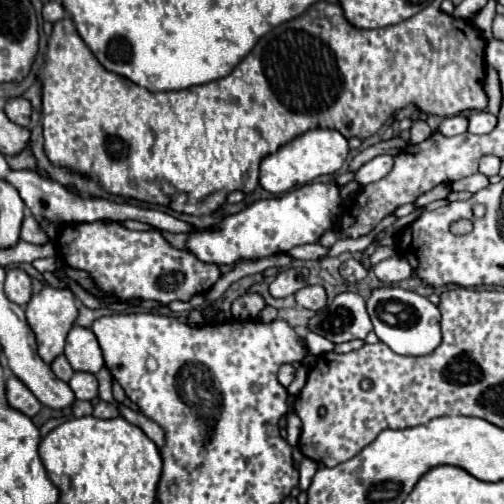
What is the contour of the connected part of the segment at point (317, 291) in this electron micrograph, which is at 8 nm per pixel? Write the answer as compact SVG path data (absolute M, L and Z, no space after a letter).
M305 286L299 292L295 292L295 300L297 300L297 306L301 306L301 308L321 310L327 302L327 296L321 286Z

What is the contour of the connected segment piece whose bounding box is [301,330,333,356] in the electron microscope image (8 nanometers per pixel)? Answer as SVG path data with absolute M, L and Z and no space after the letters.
M305 330L301 336L303 336L305 342L307 342L307 350L309 350L311 354L315 354L315 356L333 350L333 342L329 342L327 338L323 338L323 336L319 336L319 334L313 334L313 332Z

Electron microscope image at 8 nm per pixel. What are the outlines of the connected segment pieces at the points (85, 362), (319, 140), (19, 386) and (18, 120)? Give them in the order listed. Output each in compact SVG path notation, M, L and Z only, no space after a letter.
M81 326L71 328L65 344L65 356L73 366L73 370L77 372L97 374L105 366L99 342L89 328L81 328Z
M321 128L309 130L293 138L285 146L281 146L275 154L269 154L263 158L261 170L259 170L259 184L271 194L283 194L291 188L297 188L315 180L317 176L335 174L343 166L347 154L349 154L347 140L337 130L321 130Z
M11 376L7 380L7 400L13 408L17 408L19 412L31 418L41 410L41 402L31 394L31 390L17 376Z
M23 96L19 98L9 98L5 102L5 114L9 120L13 120L19 126L29 126L29 116L31 116L31 102L25 100Z

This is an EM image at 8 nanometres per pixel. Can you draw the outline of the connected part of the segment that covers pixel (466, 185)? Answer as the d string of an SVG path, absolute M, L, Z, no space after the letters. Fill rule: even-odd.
M473 174L473 176L467 176L467 178L457 180L455 184L451 184L451 190L467 190L467 192L475 194L475 192L479 192L481 188L485 188L487 184L489 184L487 176L483 176L483 174Z

